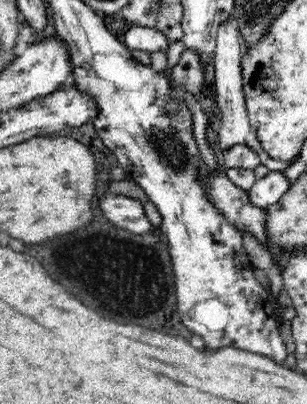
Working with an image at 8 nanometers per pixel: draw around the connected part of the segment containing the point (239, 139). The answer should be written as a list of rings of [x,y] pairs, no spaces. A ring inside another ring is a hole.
[[[229,18],[222,20],[218,28],[218,35],[216,36],[216,48],[214,50],[213,66],[215,67],[215,92],[218,92],[218,107],[222,111],[222,122],[219,123],[217,129],[217,144],[218,152],[221,153],[231,146],[242,144],[252,148],[260,156],[261,162],[269,170],[281,170],[289,164],[285,162],[277,162],[269,155],[264,154],[260,150],[259,140],[256,139],[255,132],[251,128],[251,123],[248,122],[246,113],[246,100],[243,96],[243,77],[240,75],[240,52],[241,44],[237,38],[237,30],[233,26],[233,22]]]

